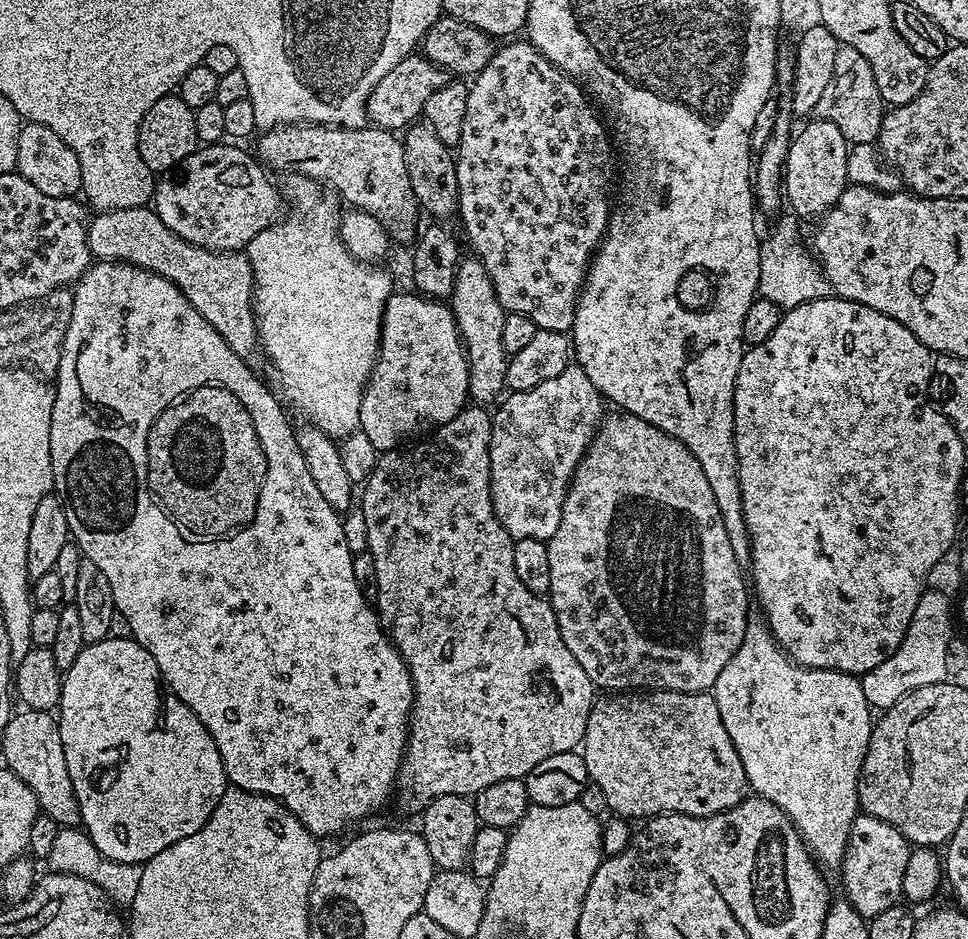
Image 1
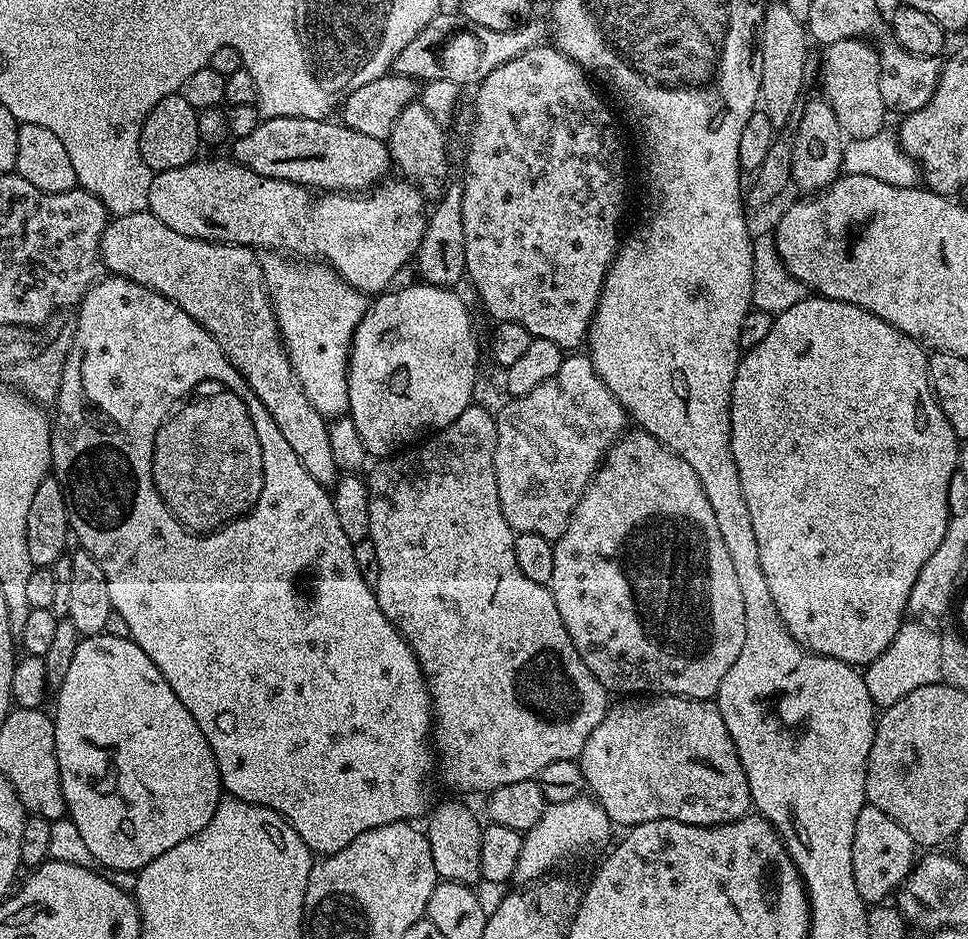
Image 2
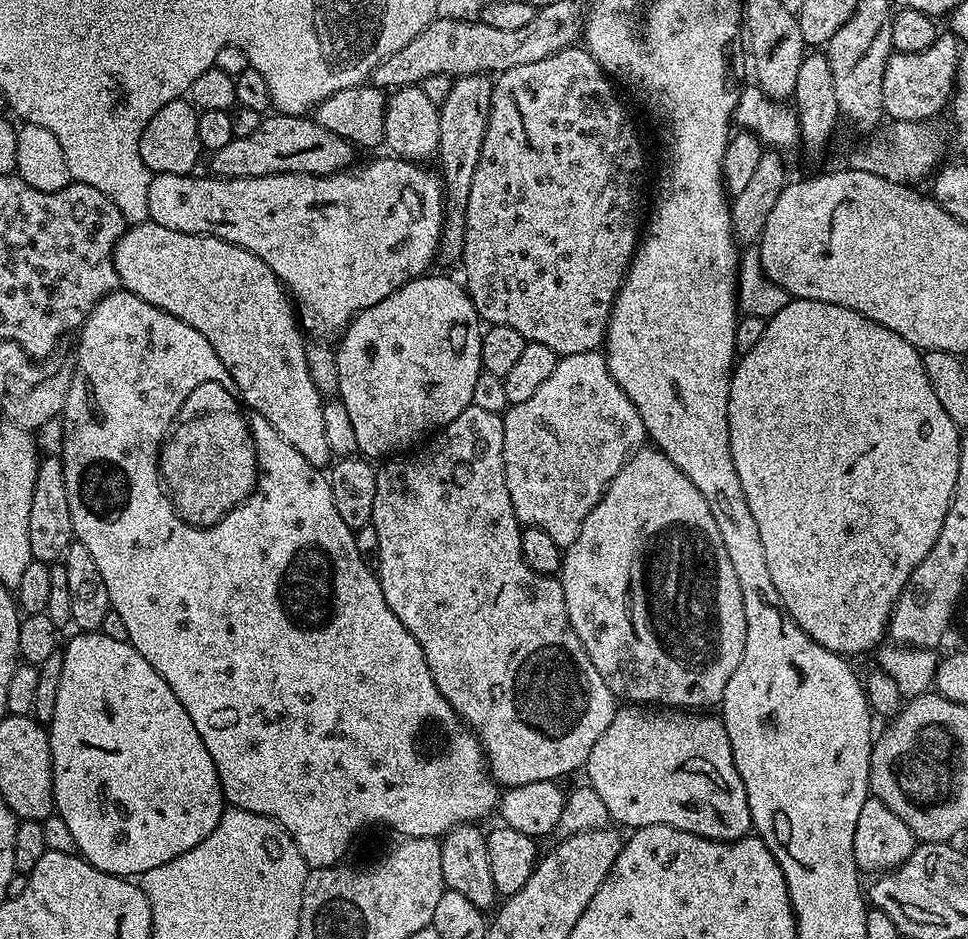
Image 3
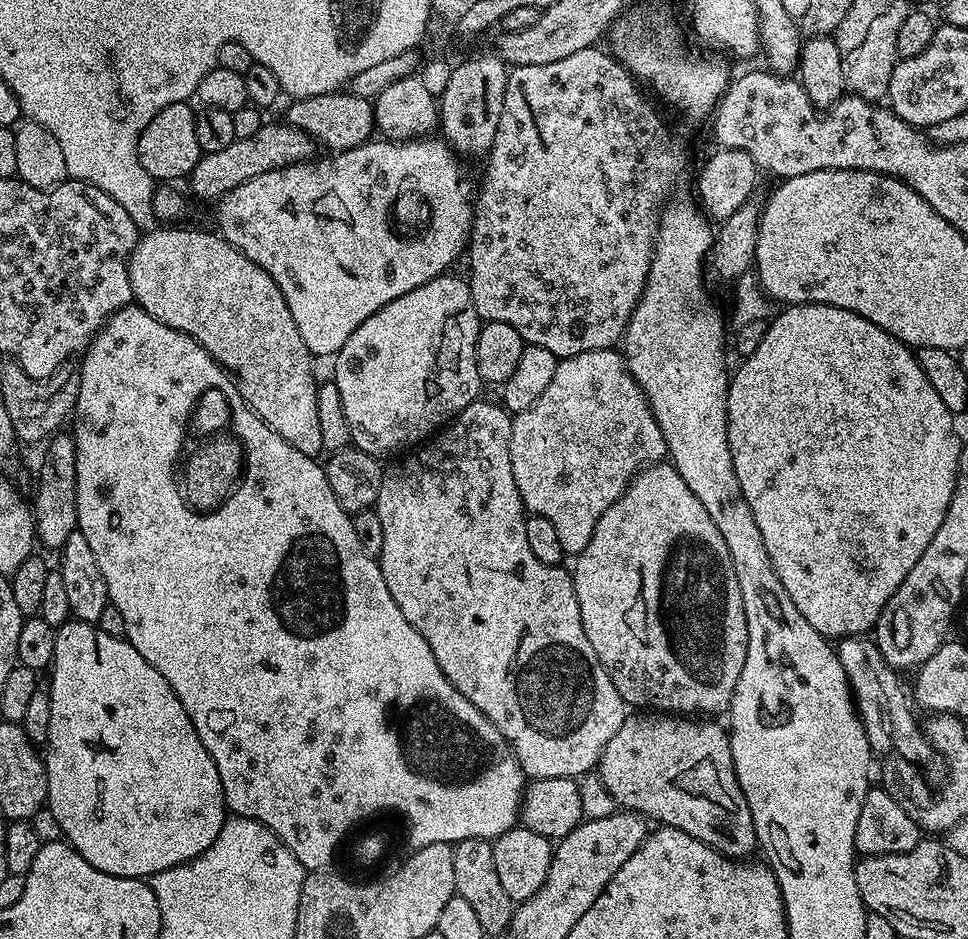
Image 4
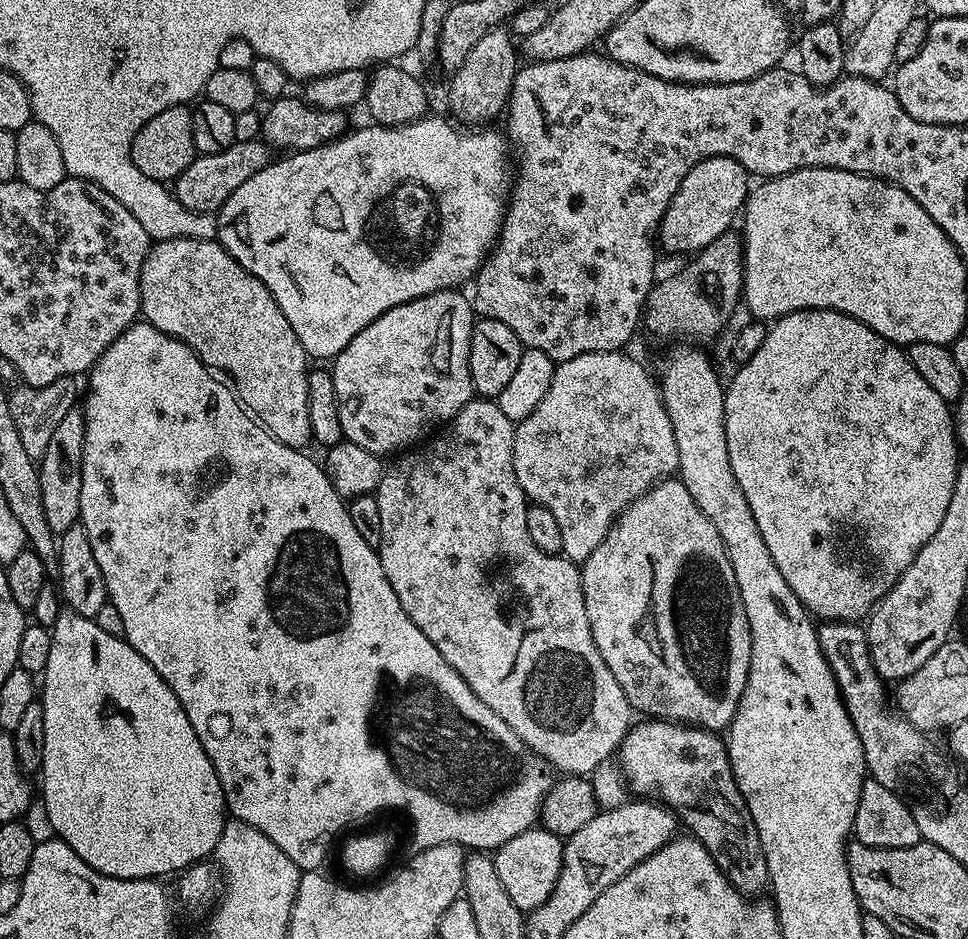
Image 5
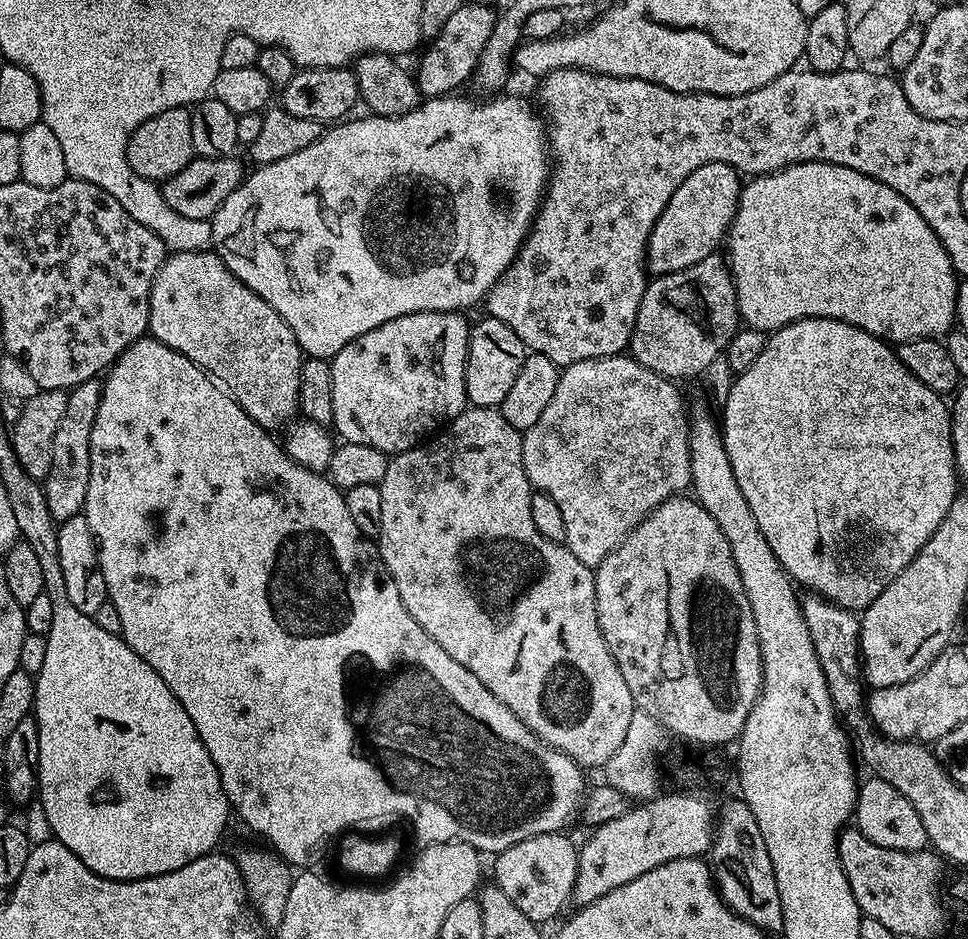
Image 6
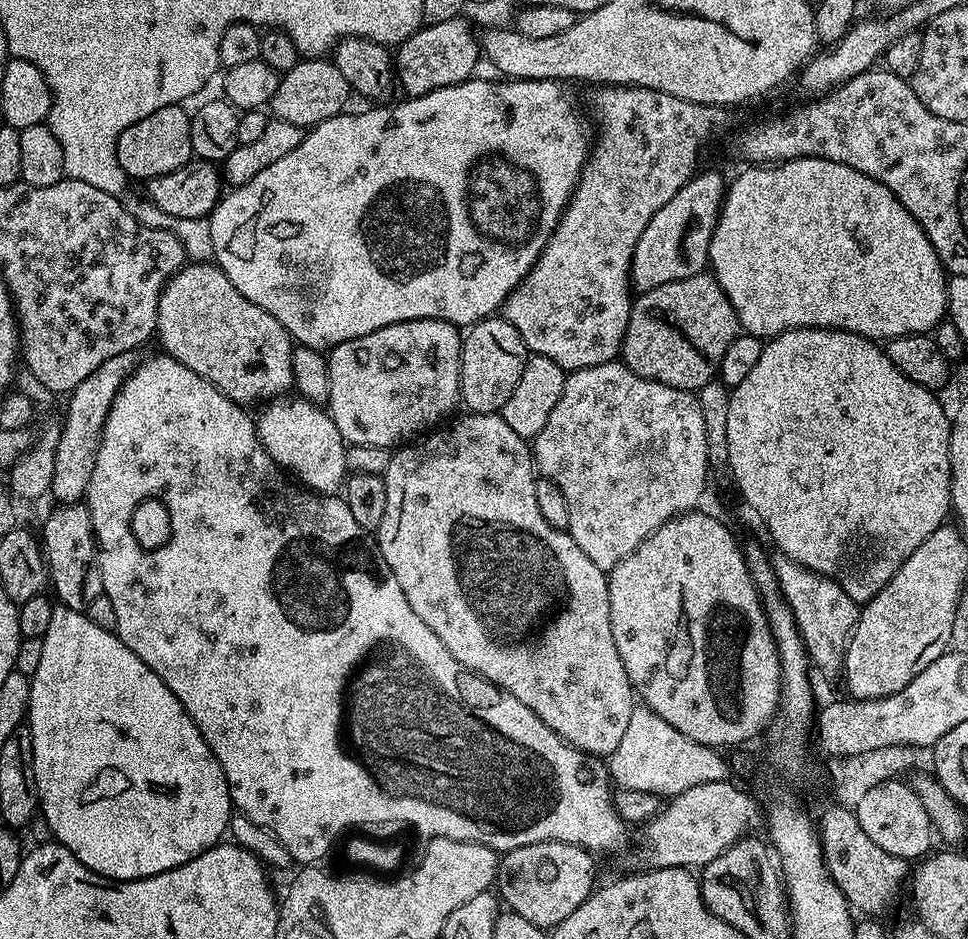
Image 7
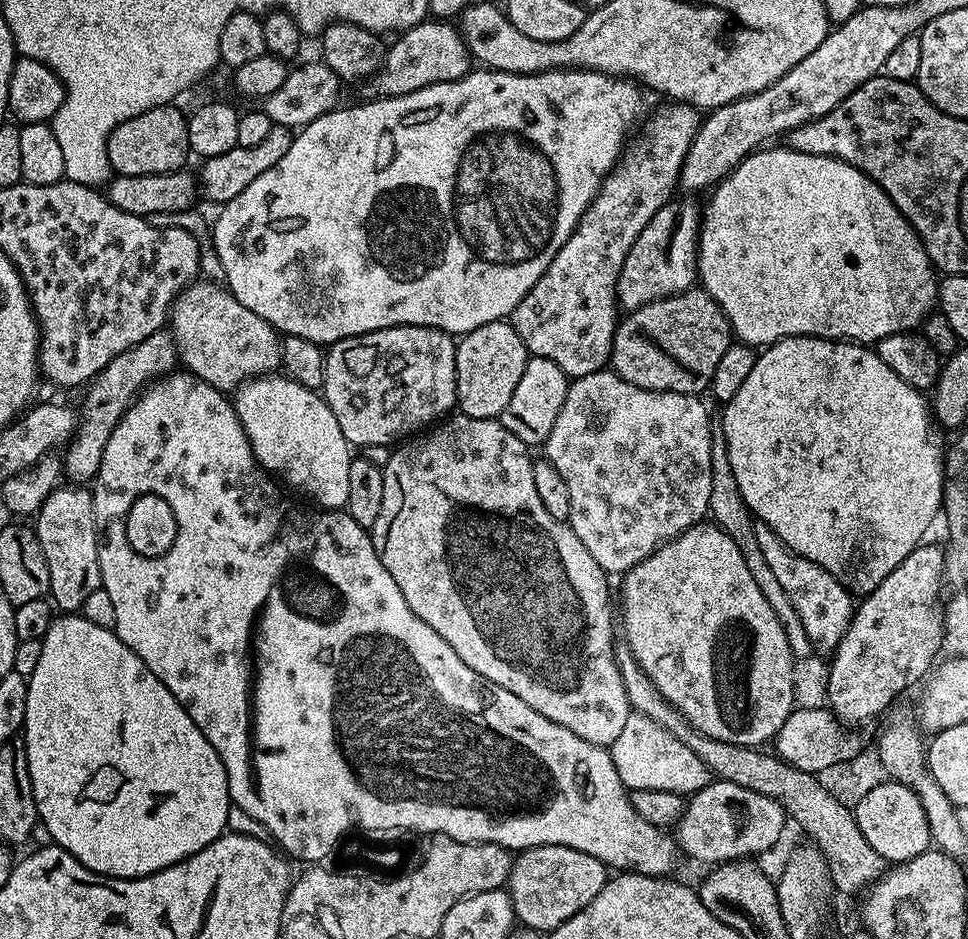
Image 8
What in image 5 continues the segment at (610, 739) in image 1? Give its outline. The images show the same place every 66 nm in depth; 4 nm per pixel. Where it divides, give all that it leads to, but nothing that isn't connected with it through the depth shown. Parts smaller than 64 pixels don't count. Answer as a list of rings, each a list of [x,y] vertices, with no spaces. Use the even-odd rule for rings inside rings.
[[[648,718],[643,721],[645,724],[639,724],[639,722],[633,723],[628,729],[628,733],[624,736],[624,741],[619,746],[618,767],[624,774],[627,787],[632,788],[637,797],[640,798],[651,798],[678,813],[679,819],[689,828],[691,835],[695,839],[700,841],[702,846],[706,846],[706,850],[716,860],[716,865],[720,867],[728,876],[728,881],[732,883],[735,888],[749,898],[756,898],[761,895],[760,891],[769,887],[768,883],[768,867],[766,866],[766,854],[762,850],[762,842],[758,838],[758,830],[754,826],[754,818],[750,814],[750,810],[746,806],[746,802],[742,798],[742,794],[738,790],[738,786],[734,782],[734,774],[732,773],[732,767],[728,761],[728,745],[717,733],[708,731],[707,728],[697,728],[695,726],[689,726],[681,724],[679,722],[673,722],[670,720],[662,720],[659,718]]]

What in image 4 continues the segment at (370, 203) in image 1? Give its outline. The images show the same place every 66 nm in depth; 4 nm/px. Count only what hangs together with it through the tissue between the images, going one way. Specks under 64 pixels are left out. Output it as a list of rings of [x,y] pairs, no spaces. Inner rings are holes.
[[[287,122],[281,124],[264,123],[251,138],[236,138],[223,150],[214,150],[201,155],[192,166],[192,192],[200,200],[219,201],[220,197],[234,190],[242,182],[250,178],[258,178],[258,174],[266,174],[275,168],[284,168],[288,164],[299,164],[301,160],[313,159],[314,141],[302,130],[293,128]]]

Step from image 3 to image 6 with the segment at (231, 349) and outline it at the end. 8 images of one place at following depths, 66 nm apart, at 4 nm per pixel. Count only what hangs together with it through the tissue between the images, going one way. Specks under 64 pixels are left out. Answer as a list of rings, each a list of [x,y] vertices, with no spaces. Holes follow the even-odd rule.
[[[215,251],[172,252],[171,255],[165,259],[164,265],[158,270],[158,274],[154,278],[152,289],[150,290],[148,332],[153,340],[170,346],[170,350],[178,350],[178,354],[190,358],[190,362],[197,364],[199,368],[208,373],[213,380],[223,385],[228,395],[234,397],[234,399],[239,402],[242,406],[242,410],[246,410],[246,414],[250,414],[250,418],[254,418],[254,422],[258,426],[269,430],[277,430],[276,428],[280,427],[283,429],[285,425],[293,419],[291,416],[293,415],[295,417],[297,415],[300,406],[300,367],[304,365],[306,357],[304,353],[301,352],[298,342],[294,338],[294,330],[290,330],[290,326],[286,326],[282,314],[278,314],[278,310],[274,310],[274,306],[270,306],[270,302],[266,302],[266,298],[258,298],[258,294],[254,294],[254,290],[250,290],[250,286],[243,284],[241,280],[225,266],[222,262],[222,258],[216,255]]]

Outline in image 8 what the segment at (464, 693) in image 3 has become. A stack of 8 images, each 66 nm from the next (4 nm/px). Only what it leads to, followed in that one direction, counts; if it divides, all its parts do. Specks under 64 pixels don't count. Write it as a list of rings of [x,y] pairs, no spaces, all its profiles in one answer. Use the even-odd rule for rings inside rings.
[[[463,414],[453,415],[437,423],[431,430],[401,443],[383,467],[382,514],[378,514],[378,522],[374,522],[370,530],[372,544],[380,553],[382,566],[390,570],[390,578],[398,582],[398,590],[402,590],[406,602],[410,602],[410,610],[414,610],[414,614],[418,614],[418,618],[422,618],[422,622],[426,622],[430,630],[442,634],[442,638],[450,642],[454,654],[458,654],[458,658],[462,658],[462,662],[466,662],[470,670],[492,684],[510,690],[510,694],[518,694],[518,698],[522,698],[526,706],[538,710],[538,714],[542,714],[550,722],[566,726],[566,730],[570,730],[578,738],[586,738],[586,742],[596,744],[599,748],[608,748],[614,738],[622,734],[622,726],[626,726],[630,711],[626,690],[616,666],[614,643],[612,644],[614,608],[613,605],[612,608],[608,605],[609,577],[602,566],[594,562],[590,550],[586,550],[586,546],[578,542],[578,534],[574,534],[571,524],[558,518],[550,518],[546,506],[542,506],[542,498],[538,498],[538,489],[534,486],[534,460],[533,457],[528,457],[528,452],[529,445],[524,444],[518,434],[510,434],[510,430],[506,430],[499,419],[470,418]]]

